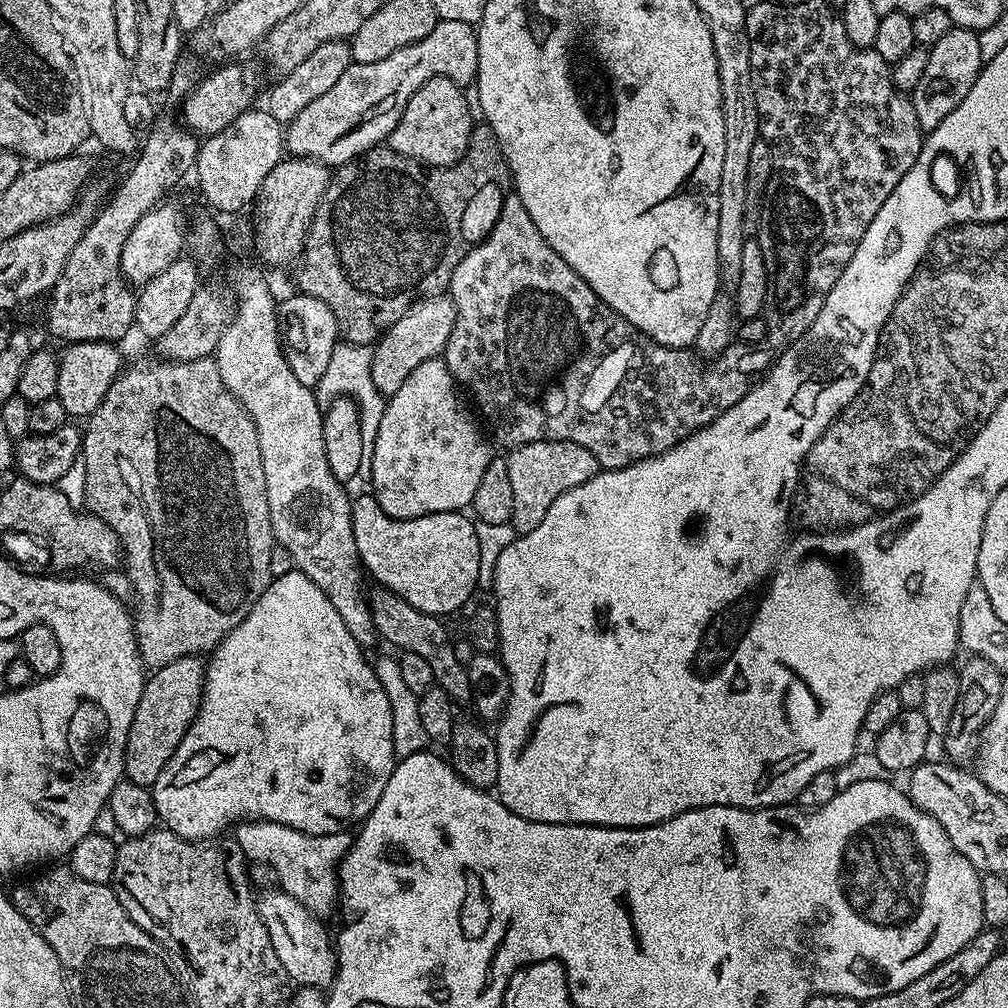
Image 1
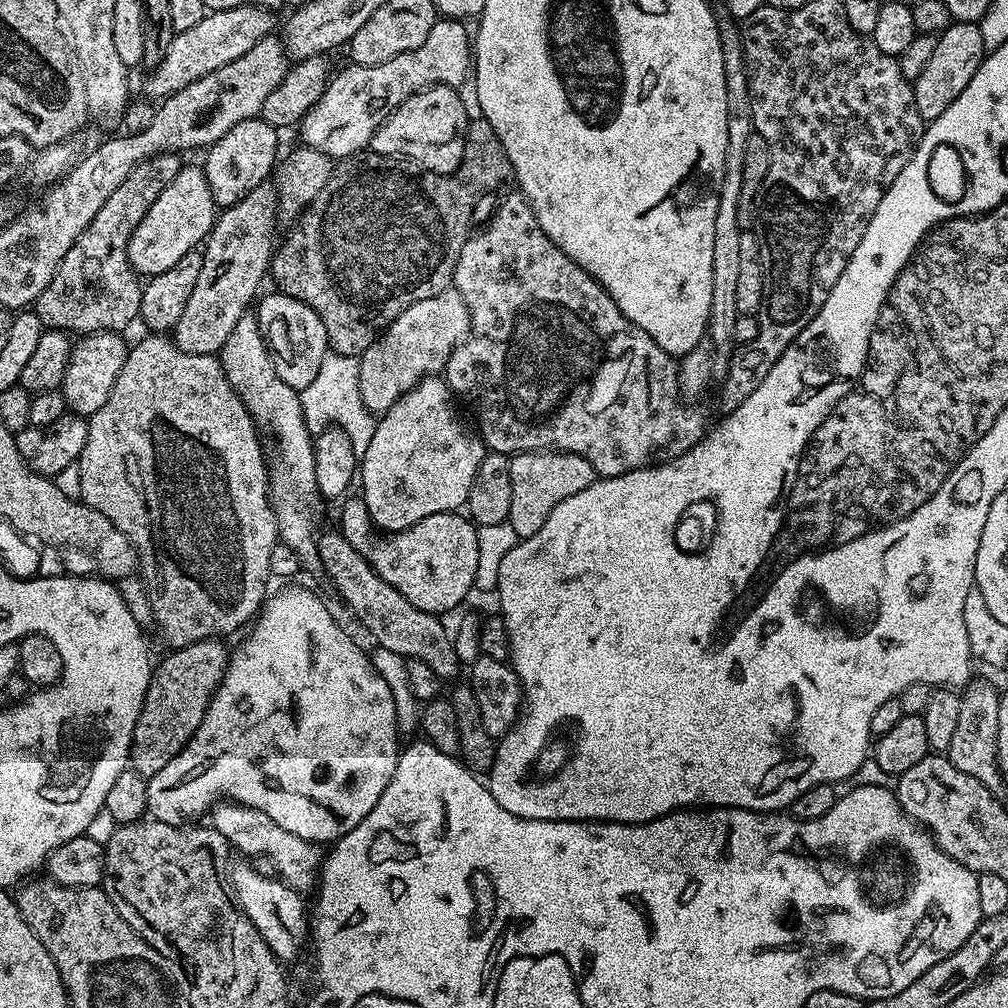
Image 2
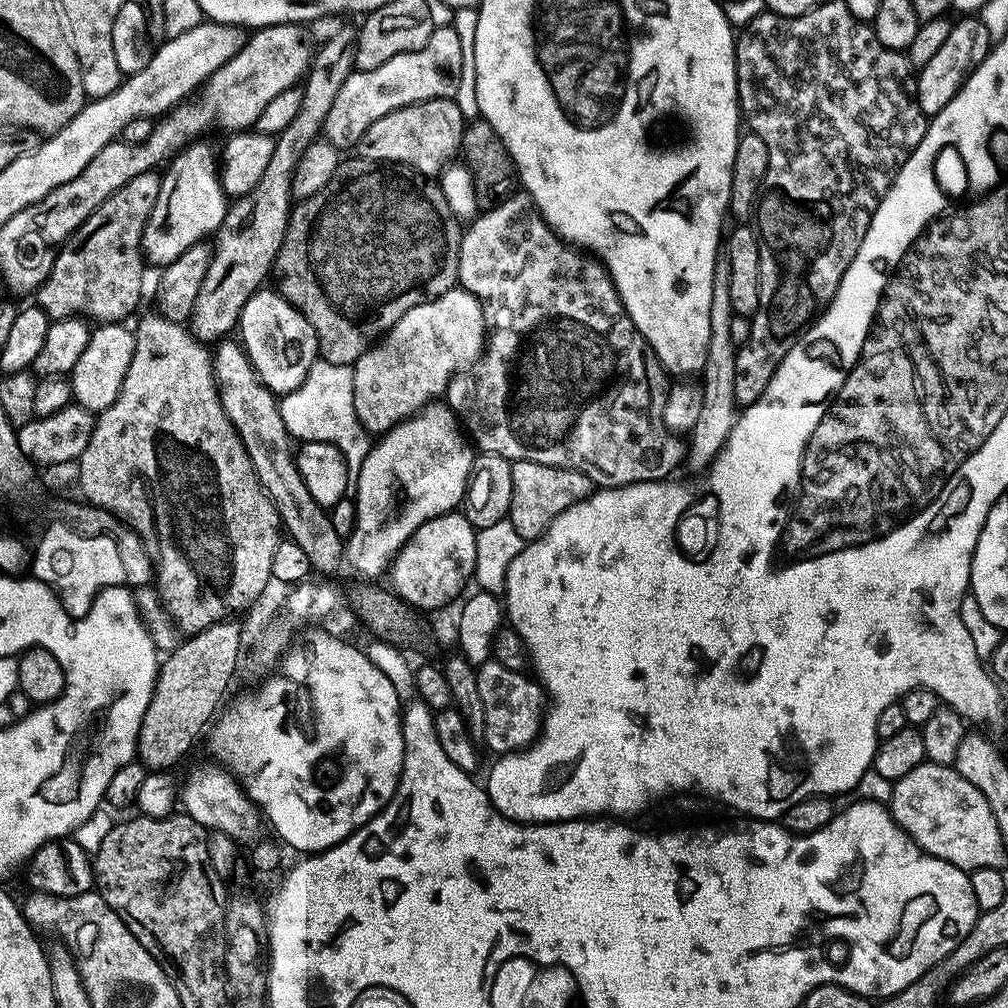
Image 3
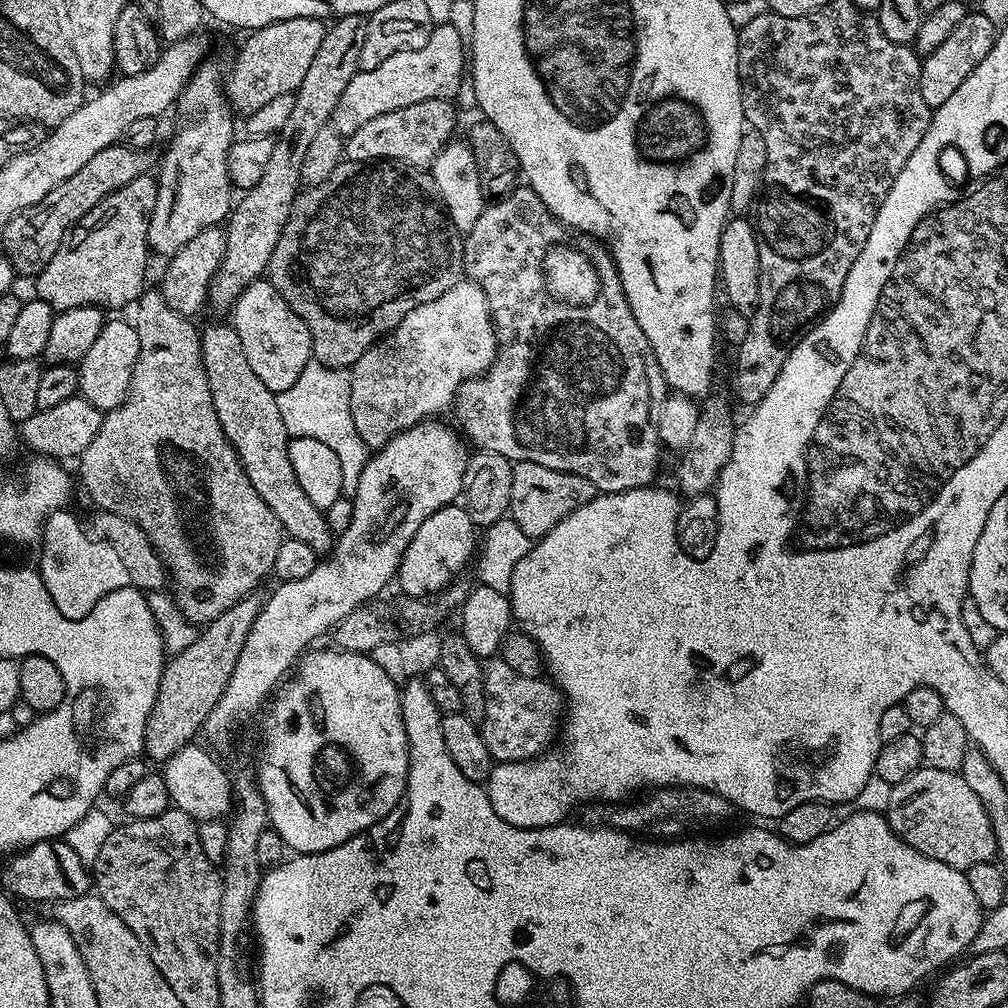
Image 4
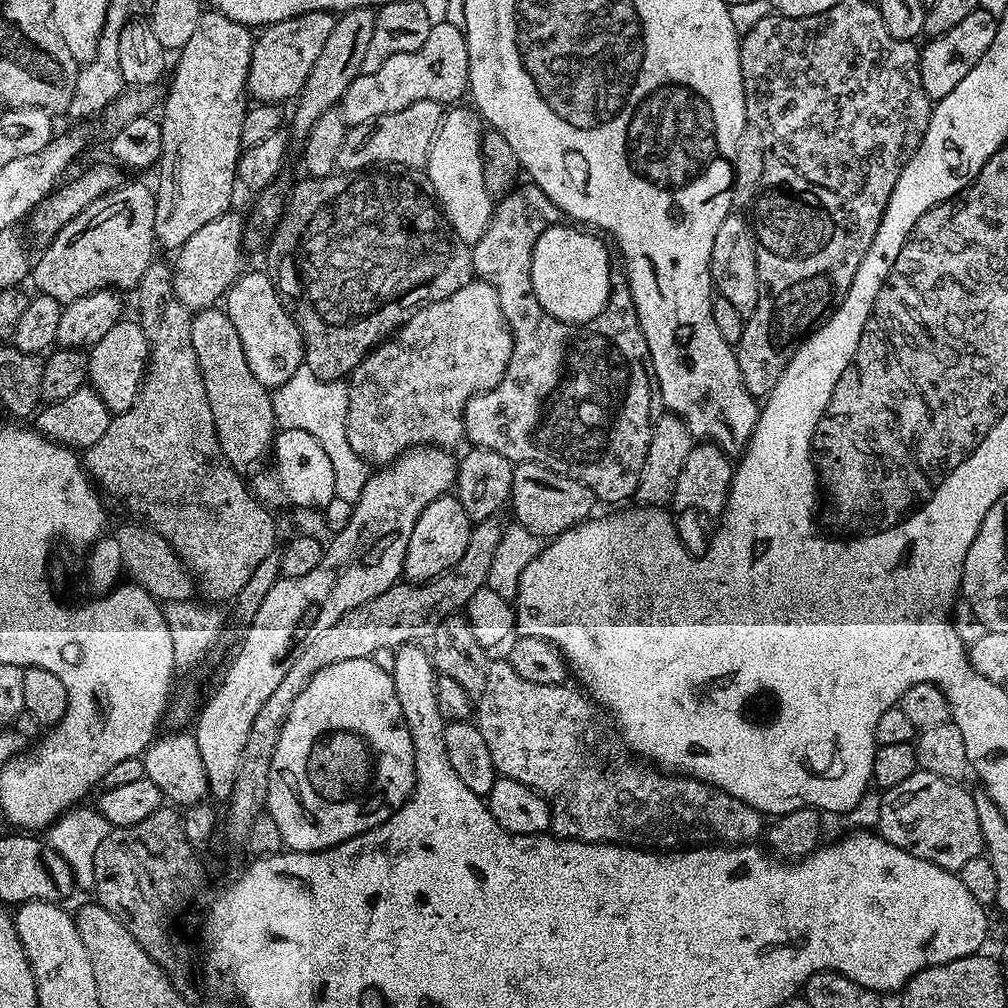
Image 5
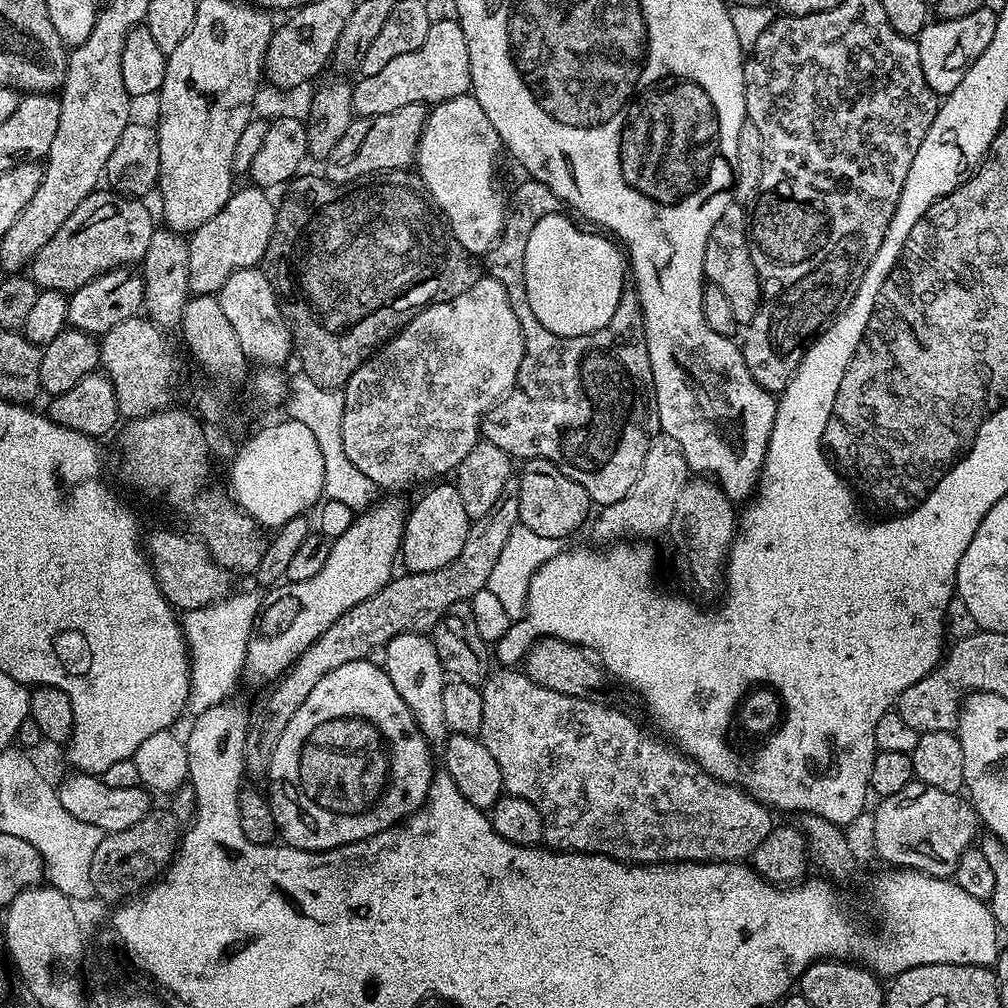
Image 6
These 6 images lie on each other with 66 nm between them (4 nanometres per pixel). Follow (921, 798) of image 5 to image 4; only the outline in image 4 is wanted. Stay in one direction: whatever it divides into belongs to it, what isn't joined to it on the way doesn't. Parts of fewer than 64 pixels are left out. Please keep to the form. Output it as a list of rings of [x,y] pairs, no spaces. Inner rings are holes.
[[[921,766],[906,782],[891,785],[888,796],[888,825],[911,848],[932,856],[946,866],[966,870],[996,860],[996,843],[990,818],[974,790],[966,786],[959,772]]]

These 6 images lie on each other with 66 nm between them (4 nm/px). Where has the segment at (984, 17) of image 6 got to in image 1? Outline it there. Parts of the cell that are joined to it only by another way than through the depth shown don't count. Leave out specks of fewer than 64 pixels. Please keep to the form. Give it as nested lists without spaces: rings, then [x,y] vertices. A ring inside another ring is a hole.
[[[953,26],[950,34],[946,34],[934,46],[928,49],[926,70],[922,74],[918,86],[910,94],[914,114],[918,114],[921,129],[931,130],[938,127],[942,118],[950,114],[970,94],[970,86],[978,78],[980,69],[986,61],[982,58],[982,50],[978,46],[979,35],[971,28],[958,28]]]

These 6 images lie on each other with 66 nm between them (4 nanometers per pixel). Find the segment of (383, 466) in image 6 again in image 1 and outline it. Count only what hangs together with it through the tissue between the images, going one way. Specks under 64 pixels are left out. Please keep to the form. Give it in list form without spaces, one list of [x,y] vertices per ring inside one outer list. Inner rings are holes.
[[[447,295],[431,296],[428,300],[418,300],[412,309],[398,322],[388,327],[372,348],[372,385],[381,396],[392,396],[410,374],[426,362],[439,357],[448,345],[450,334],[454,330],[456,308]]]

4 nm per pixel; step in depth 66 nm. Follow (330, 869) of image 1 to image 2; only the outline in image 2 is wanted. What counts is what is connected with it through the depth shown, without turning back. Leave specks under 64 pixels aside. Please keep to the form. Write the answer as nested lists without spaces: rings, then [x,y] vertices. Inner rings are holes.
[[[221,802],[213,807],[210,813],[210,824],[228,839],[229,845],[241,852],[241,857],[269,856],[274,858],[274,866],[279,879],[296,889],[301,894],[311,893],[317,887],[320,866],[322,863],[321,845],[311,844],[309,840],[298,838],[288,830],[282,830],[278,822],[266,818],[262,810],[251,808],[245,804]]]

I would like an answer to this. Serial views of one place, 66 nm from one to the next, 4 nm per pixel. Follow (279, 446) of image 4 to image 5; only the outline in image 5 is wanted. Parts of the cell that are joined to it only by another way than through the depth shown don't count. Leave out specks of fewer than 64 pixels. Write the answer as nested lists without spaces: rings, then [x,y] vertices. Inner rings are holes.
[[[223,307],[203,308],[193,315],[190,342],[194,342],[194,354],[206,386],[210,414],[214,414],[222,454],[226,454],[237,472],[248,474],[252,464],[271,453],[276,439],[278,425],[274,418],[272,392],[254,378],[242,350],[242,338],[238,338],[238,330],[234,330],[234,322],[230,322]]]

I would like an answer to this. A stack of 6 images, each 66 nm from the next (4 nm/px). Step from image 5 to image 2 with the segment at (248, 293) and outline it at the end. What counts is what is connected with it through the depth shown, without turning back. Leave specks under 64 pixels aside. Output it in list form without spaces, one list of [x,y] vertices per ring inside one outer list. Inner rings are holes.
[[[279,290],[273,293],[255,305],[256,323],[260,325],[260,334],[268,345],[278,378],[282,378],[286,386],[303,390],[314,382],[318,366],[322,366],[322,358],[330,351],[326,326],[322,326],[322,318],[318,318],[316,311],[301,300],[290,298]]]

